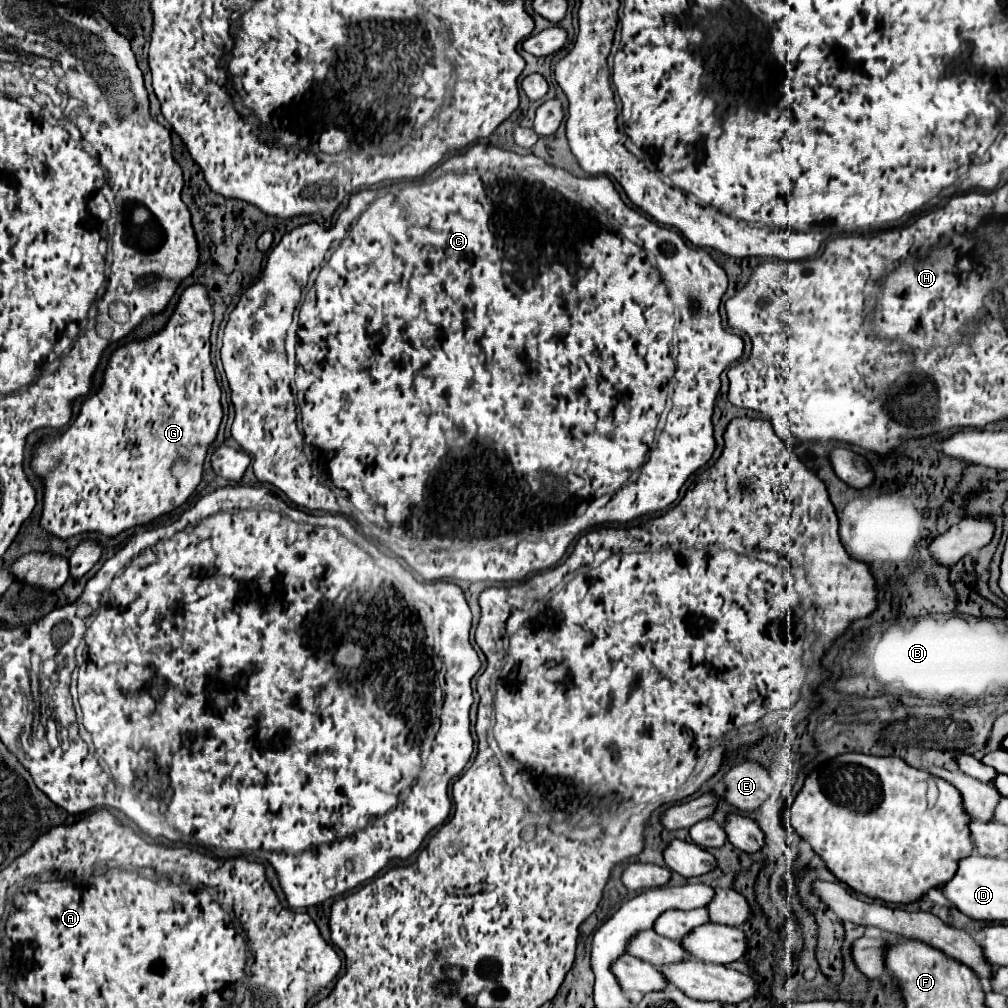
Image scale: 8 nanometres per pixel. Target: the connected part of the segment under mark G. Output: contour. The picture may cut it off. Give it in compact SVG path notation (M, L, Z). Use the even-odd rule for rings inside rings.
M192 286L182 296L166 328L146 340L120 346L104 372L102 388L82 402L78 418L66 432L48 436L34 450L32 468L44 478L42 528L66 540L80 532L116 536L136 524L172 512L188 500L202 478L208 446L214 442L220 422L220 386L210 360L212 300L204 286Z

